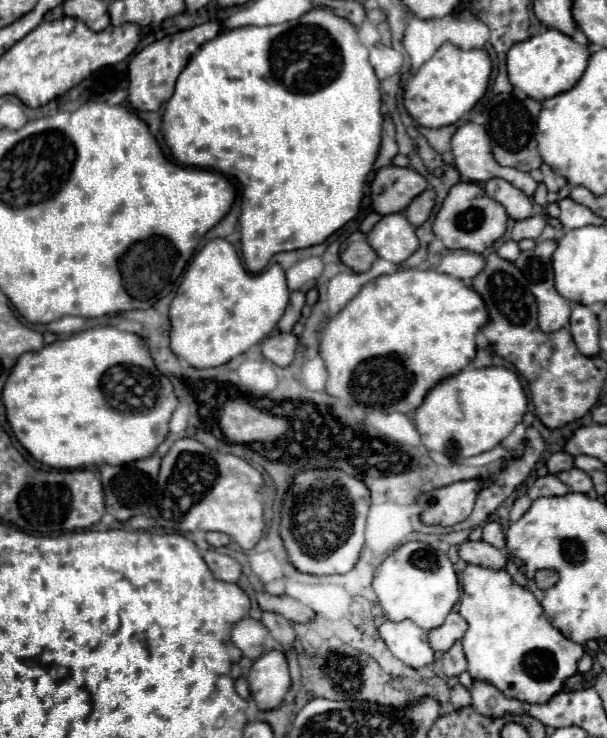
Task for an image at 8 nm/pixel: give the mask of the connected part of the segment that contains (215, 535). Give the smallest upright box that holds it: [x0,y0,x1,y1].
[206,532,230,548]

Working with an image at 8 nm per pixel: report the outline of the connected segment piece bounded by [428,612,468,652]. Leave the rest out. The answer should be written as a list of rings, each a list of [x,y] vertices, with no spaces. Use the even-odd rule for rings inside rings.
[[[450,612],[440,628],[428,632],[428,642],[436,652],[446,652],[456,640],[464,636],[466,630],[468,630],[468,622],[458,612]]]

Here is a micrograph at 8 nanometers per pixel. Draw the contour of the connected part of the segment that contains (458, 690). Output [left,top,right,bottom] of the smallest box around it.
[452,684,472,708]

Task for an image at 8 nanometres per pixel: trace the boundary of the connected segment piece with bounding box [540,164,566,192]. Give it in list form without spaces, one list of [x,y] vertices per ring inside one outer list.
[[[542,164],[540,170],[542,170],[542,174],[544,174],[544,184],[546,184],[546,188],[548,188],[550,192],[558,192],[560,188],[566,186],[566,180],[564,180],[562,176],[556,176],[546,164]]]

